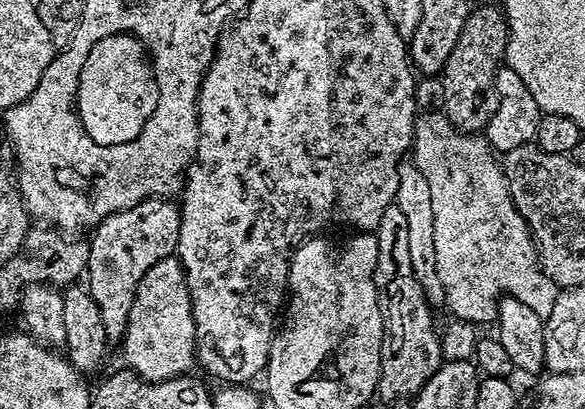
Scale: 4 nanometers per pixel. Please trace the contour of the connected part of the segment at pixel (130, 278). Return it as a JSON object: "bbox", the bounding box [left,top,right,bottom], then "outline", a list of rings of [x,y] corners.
{"bbox":[85,198,179,340],"outline":[[[147,198],[128,210],[118,210],[104,222],[94,227],[90,235],[89,256],[85,271],[85,285],[90,290],[97,308],[101,310],[101,324],[105,324],[108,339],[119,340],[127,331],[127,321],[131,305],[135,299],[135,289],[139,281],[149,272],[153,264],[162,258],[170,258],[176,253],[179,245],[179,206],[166,198]]]}

